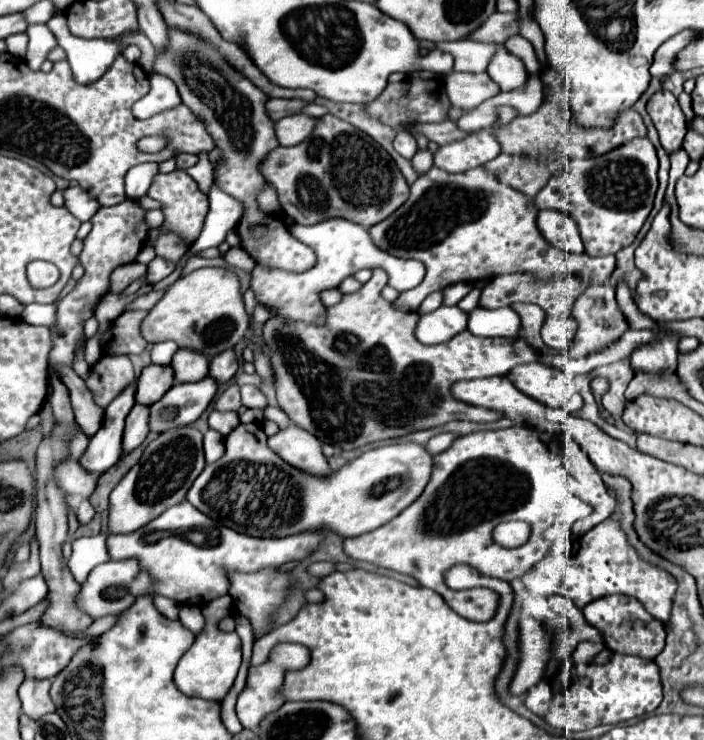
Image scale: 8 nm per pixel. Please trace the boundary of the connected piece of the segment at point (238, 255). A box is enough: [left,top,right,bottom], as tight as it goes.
[226,249,252,271]

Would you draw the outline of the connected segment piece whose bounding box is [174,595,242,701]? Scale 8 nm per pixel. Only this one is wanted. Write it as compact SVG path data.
M218 597L210 601L208 605L202 607L202 613L206 617L206 627L200 637L196 637L194 645L184 653L180 659L176 671L174 671L174 683L176 687L190 697L202 697L202 699L212 699L212 701L222 701L224 695L230 691L240 663L242 663L242 645L240 637L236 633L224 633L218 629L218 621L230 615L230 597Z

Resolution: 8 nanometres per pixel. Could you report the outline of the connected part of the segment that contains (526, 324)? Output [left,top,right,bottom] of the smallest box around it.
[511,303,556,355]

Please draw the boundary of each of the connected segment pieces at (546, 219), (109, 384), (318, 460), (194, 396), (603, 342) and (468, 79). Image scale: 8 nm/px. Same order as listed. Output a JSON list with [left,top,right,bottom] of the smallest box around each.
[[538,211,584,253],[86,355,134,407],[268,425,332,477],[150,377,218,431],[564,283,628,359],[444,73,500,111]]

